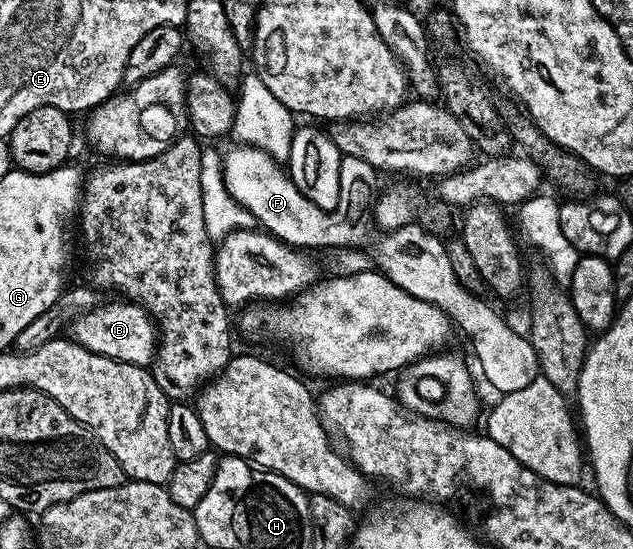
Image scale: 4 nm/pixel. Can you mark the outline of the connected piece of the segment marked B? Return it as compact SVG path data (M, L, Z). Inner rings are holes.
M129 300L121 301L101 304L95 310L74 318L73 341L88 348L88 352L96 352L100 356L108 356L112 360L120 360L133 366L149 367L158 353L159 327L143 306Z

